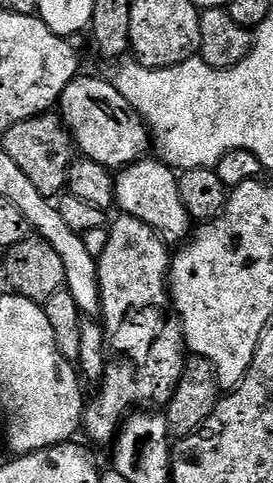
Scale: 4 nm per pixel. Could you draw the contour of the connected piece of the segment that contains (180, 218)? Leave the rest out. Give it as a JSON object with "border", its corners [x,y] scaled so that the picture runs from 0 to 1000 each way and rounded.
{"border":[[[538,323],[429,354],[418,406],[429,433],[447,433],[436,437],[458,449],[542,464],[593,491],[597,501],[667,505],[692,495],[703,482],[703,453],[674,431],[674,414],[659,414],[652,360],[604,335]]]}

